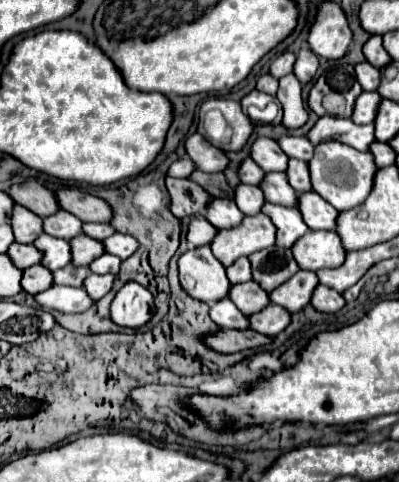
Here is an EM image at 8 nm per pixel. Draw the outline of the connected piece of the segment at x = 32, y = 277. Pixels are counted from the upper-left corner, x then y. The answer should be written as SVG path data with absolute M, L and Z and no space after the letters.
M36 264L30 266L22 272L22 280L20 286L26 294L38 294L42 290L46 290L48 286L52 286L52 278L50 278L50 270L46 270L44 266Z

